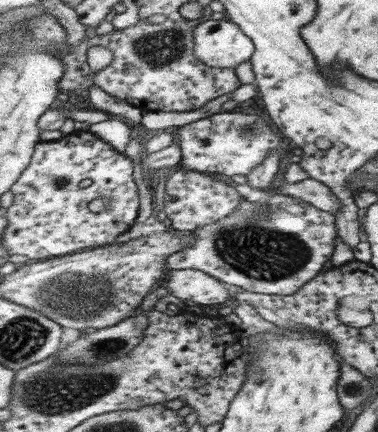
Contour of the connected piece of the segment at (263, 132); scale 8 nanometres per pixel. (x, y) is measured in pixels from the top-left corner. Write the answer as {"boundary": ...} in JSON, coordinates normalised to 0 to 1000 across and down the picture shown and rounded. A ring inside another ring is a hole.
{"boundary":[[[619,255],[582,259],[476,292],[474,333],[481,338],[481,368],[474,391],[513,394],[556,403],[598,405],[606,412],[619,405],[661,407],[683,382],[704,373],[714,350],[743,350],[751,322],[725,303],[717,275],[704,278],[688,266]]]}

